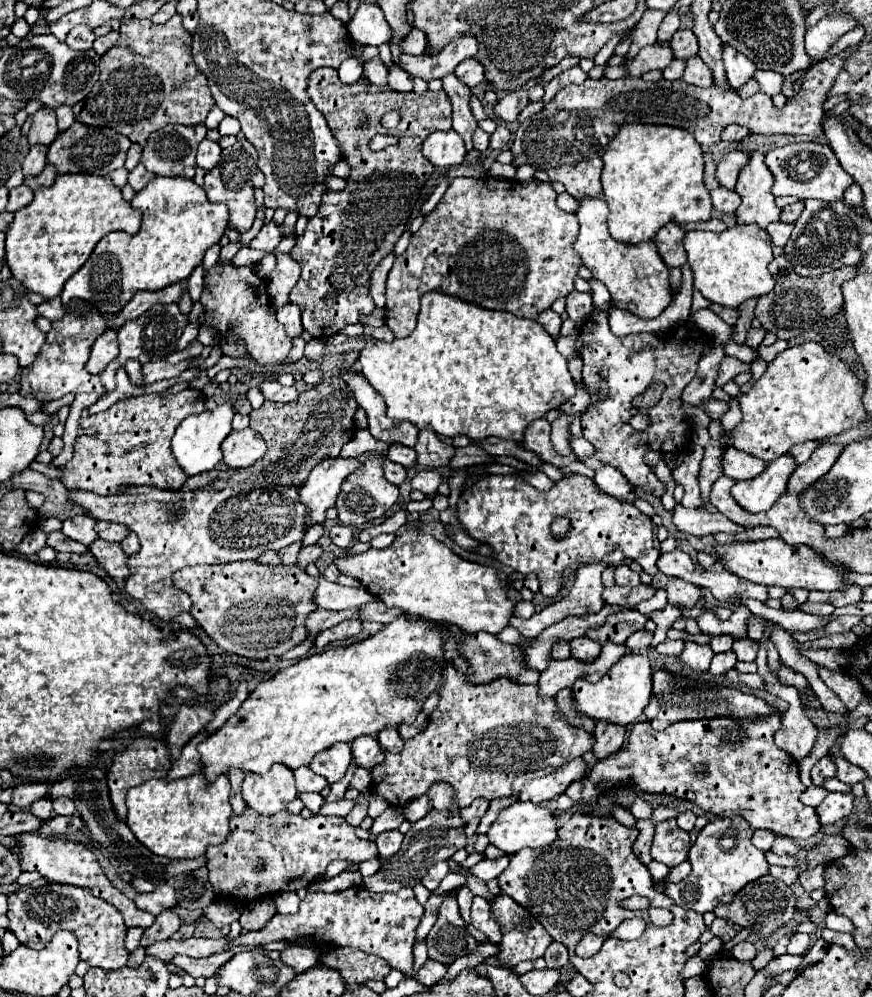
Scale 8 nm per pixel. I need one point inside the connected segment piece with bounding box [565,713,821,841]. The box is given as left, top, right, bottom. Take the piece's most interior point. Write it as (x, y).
(730, 768)

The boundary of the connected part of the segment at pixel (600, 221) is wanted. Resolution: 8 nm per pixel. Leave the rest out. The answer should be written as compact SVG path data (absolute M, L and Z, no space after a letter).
M597 197L579 201L577 219L581 229L573 247L581 255L583 265L593 273L593 277L609 289L615 307L643 319L655 319L673 301L673 293L669 287L669 267L663 265L653 241L645 241L639 245L623 245L615 241L607 231L607 213L609 209L605 199Z

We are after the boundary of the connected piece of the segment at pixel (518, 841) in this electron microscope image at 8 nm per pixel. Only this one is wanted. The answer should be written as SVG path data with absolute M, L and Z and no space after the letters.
M515 801L511 807L503 809L497 819L491 823L489 831L487 831L489 843L499 847L501 851L513 855L525 847L547 847L555 841L557 837L557 817L553 817L545 807L535 805L535 803L521 803Z

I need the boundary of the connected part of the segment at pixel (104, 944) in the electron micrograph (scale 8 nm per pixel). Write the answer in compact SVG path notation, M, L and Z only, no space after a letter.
M47 883L41 887L21 887L19 891L7 897L9 903L9 925L5 927L11 931L21 945L31 949L43 949L57 929L67 929L75 933L79 941L79 959L87 961L91 967L101 967L105 971L121 969L127 963L129 951L125 949L125 933L127 927L123 923L121 913L97 899L89 889L79 889L75 885L61 885L61 883Z

